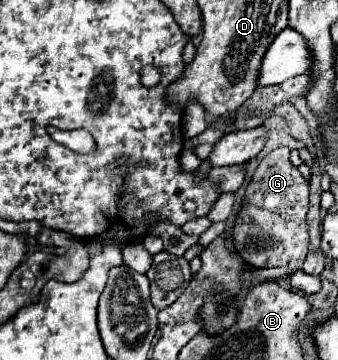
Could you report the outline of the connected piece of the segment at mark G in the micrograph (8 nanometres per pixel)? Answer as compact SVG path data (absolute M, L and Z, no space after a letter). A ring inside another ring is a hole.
M276 148L276 150L272 150L262 162L260 162L260 166L258 166L258 170L254 172L254 178L252 178L252 182L248 184L248 188L246 188L246 198L244 198L244 204L242 204L242 210L240 210L240 216L238 216L238 220L236 220L236 226L234 226L234 232L232 232L232 238L234 238L234 246L236 248L240 248L240 252L242 252L242 258L250 264L250 266L254 266L254 268L274 268L274 266L288 266L288 268L300 268L302 264L304 264L304 260L306 260L306 256L308 256L308 244L310 244L310 238L308 238L308 226L306 226L306 214L308 214L308 196L310 196L310 182L298 172L298 168L296 166L292 166L292 162L290 162L290 158L288 158L288 154L290 154L290 148Z

